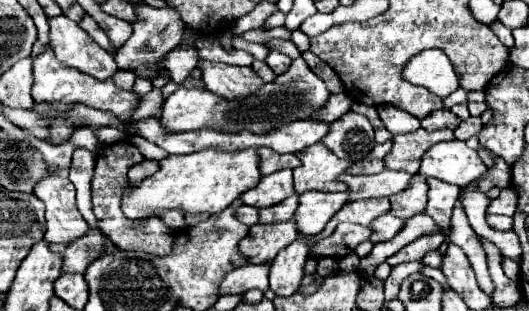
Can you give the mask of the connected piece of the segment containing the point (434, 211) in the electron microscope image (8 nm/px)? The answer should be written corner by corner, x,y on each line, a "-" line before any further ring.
428,178
428,206
426,206
426,214
434,218
434,222
448,232
450,228
450,216
452,216
452,208
454,202
460,196
460,188
440,182
436,178

